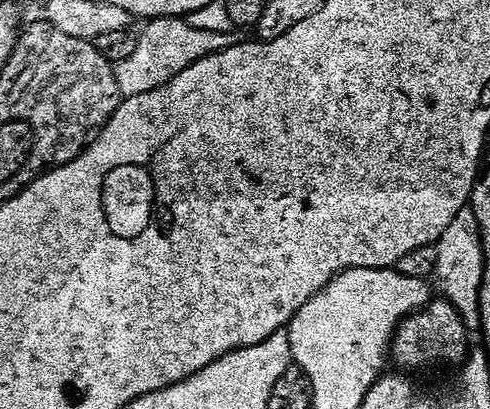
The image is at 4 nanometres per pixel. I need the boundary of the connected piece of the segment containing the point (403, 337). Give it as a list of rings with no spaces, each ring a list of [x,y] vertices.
[[[447,298],[439,299],[429,303],[415,315],[409,315],[396,331],[390,355],[393,360],[396,358],[396,363],[400,366],[397,368],[412,372],[420,371],[423,367],[436,367],[439,363],[460,365],[467,360],[470,354],[468,327],[460,316],[461,308]]]

